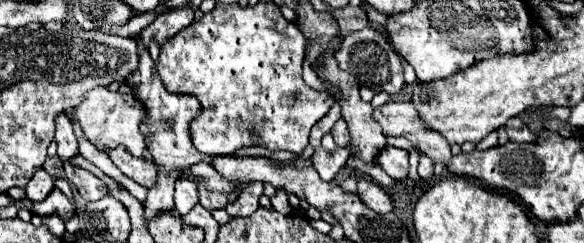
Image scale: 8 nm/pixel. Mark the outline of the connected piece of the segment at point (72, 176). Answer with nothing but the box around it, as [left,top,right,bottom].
[65,164,107,202]

